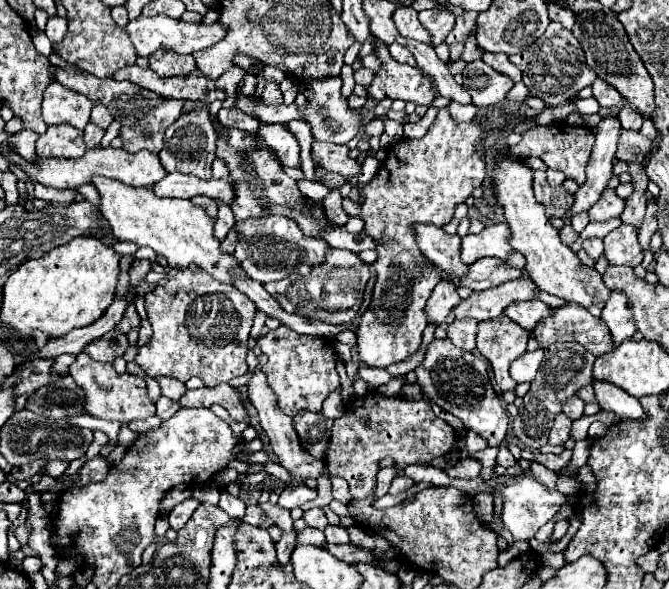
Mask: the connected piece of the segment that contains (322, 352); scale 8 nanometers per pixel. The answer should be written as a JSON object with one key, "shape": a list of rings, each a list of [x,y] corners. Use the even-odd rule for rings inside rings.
{"shape":[[[280,325],[274,331],[268,331],[264,337],[258,337],[260,351],[268,357],[266,365],[262,365],[262,371],[268,377],[268,383],[272,391],[278,397],[280,409],[294,417],[302,411],[320,413],[324,399],[340,387],[340,377],[336,371],[338,355],[334,351],[332,341],[312,335],[300,335],[292,331],[286,325]]]}

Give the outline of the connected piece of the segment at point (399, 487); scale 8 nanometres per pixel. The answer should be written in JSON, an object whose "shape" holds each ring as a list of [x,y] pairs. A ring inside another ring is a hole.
{"shape":[[[398,475],[398,477],[394,477],[394,481],[392,481],[392,485],[390,485],[390,495],[404,493],[404,491],[408,491],[412,485],[414,485],[414,481],[412,481],[410,477]]]}

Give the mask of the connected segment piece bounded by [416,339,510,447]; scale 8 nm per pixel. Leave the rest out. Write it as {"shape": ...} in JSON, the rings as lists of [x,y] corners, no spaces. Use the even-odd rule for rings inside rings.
{"shape":[[[434,339],[428,345],[424,363],[416,369],[416,377],[420,387],[426,391],[430,399],[434,399],[434,403],[438,403],[444,411],[456,415],[468,431],[482,435],[488,441],[488,447],[502,445],[510,417],[500,405],[500,399],[496,397],[490,385],[484,359],[464,349],[458,349],[456,345],[450,343],[450,339],[442,339],[442,341]]]}

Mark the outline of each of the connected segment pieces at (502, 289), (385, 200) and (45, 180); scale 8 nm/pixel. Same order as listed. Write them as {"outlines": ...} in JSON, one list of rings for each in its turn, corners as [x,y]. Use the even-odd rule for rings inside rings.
{"outlines":[[[[518,277],[514,281],[506,281],[498,287],[472,293],[468,299],[464,299],[456,309],[454,315],[458,319],[472,317],[478,321],[496,319],[502,315],[502,311],[514,303],[514,301],[530,301],[536,299],[536,285],[528,277]]],[[[506,105],[482,109],[482,113],[468,123],[456,123],[448,109],[440,109],[424,139],[402,139],[388,149],[388,161],[380,165],[374,179],[360,189],[360,193],[366,195],[364,205],[344,199],[346,213],[360,215],[366,223],[364,231],[376,241],[386,241],[386,249],[376,249],[378,261],[374,263],[374,269],[378,281],[370,309],[362,313],[356,333],[358,355],[368,367],[384,369],[404,361],[422,341],[422,331],[426,327],[424,305],[438,283],[438,277],[434,277],[432,269],[422,269],[422,265],[418,265],[418,257],[422,255],[414,239],[414,229],[410,229],[410,221],[442,227],[452,219],[454,207],[468,199],[486,179],[486,155],[478,151],[478,141],[486,139],[486,121],[492,121],[494,135],[516,123],[516,119],[518,115]],[[398,191],[404,213],[398,213]]],[[[94,147],[88,149],[80,159],[70,159],[70,161],[42,161],[38,159],[36,165],[28,165],[20,155],[16,155],[12,149],[8,149],[4,153],[6,159],[12,159],[16,165],[22,167],[22,171],[36,179],[42,185],[48,187],[58,187],[58,189],[76,189],[84,183],[90,183],[90,179],[94,175],[102,175],[102,177],[110,177],[110,179],[118,179],[126,185],[132,187],[146,187],[152,183],[158,183],[162,177],[166,177],[166,169],[162,173],[162,165],[158,161],[158,157],[150,151],[138,151],[138,153],[126,153],[124,149],[112,149],[112,147]]]]}

